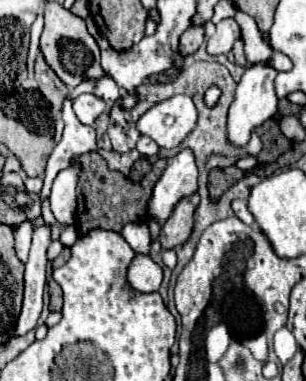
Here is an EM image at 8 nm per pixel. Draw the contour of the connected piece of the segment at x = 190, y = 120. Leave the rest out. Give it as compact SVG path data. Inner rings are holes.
M173 95L153 105L137 121L141 135L151 137L159 147L179 147L197 125L197 107L189 95Z

